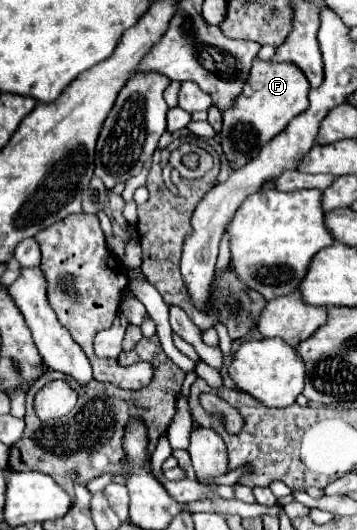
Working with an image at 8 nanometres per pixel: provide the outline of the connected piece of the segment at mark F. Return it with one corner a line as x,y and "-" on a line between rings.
254,60
238,100
234,100
234,104
222,112
224,126
220,130
220,144
230,168
240,170
246,166
252,158
258,156
268,140
280,134
294,116
302,114
308,108
308,92
310,84
294,64
270,64

